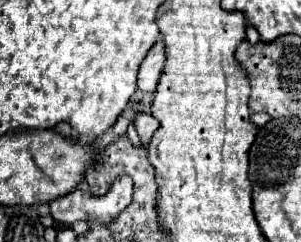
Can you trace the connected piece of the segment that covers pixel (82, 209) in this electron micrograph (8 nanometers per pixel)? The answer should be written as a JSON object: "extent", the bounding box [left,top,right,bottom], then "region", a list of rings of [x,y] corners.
{"extent":[50,175,133,225],"region":[[[120,175],[114,179],[110,191],[104,197],[92,197],[88,191],[74,189],[70,195],[62,195],[62,199],[54,199],[50,203],[50,215],[56,223],[72,225],[78,219],[92,219],[98,223],[114,221],[132,202],[133,181],[128,175]]]}

